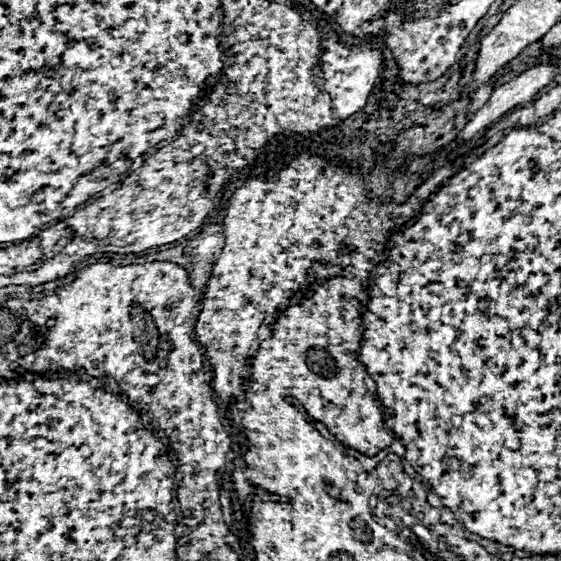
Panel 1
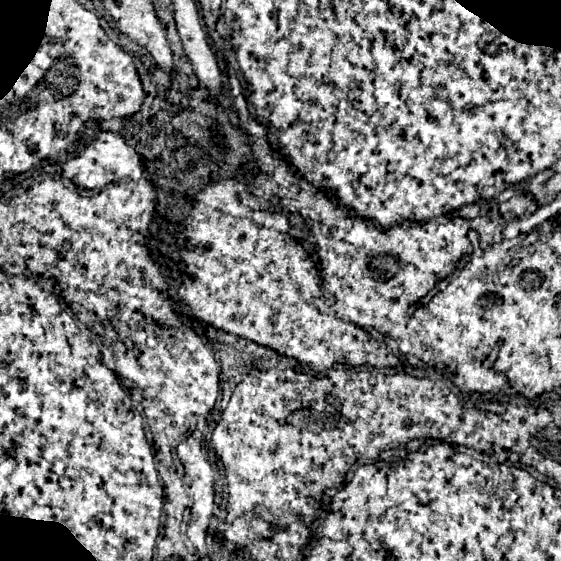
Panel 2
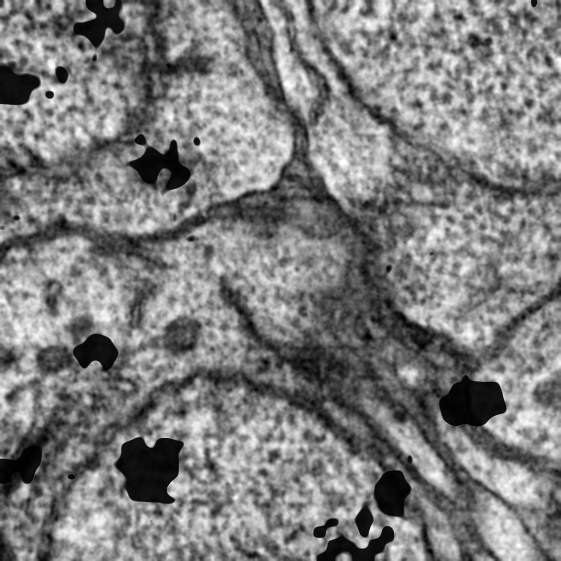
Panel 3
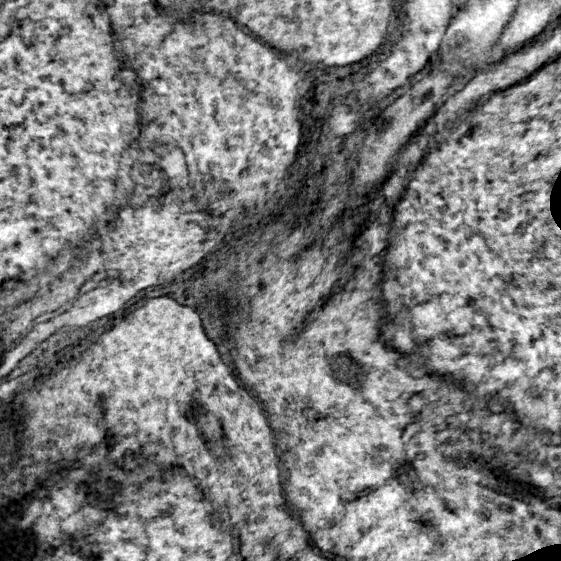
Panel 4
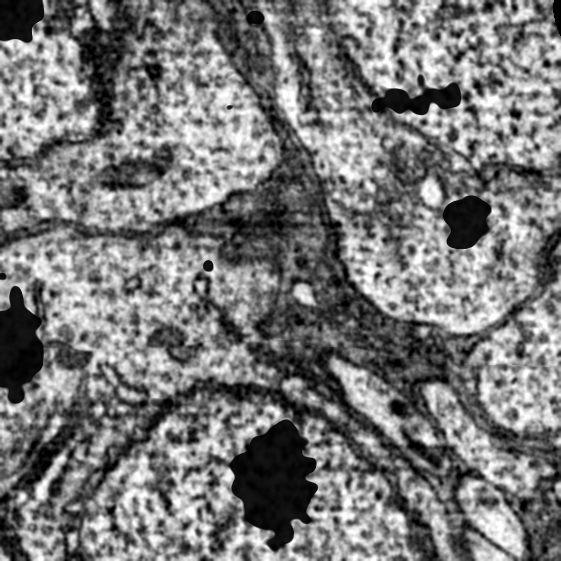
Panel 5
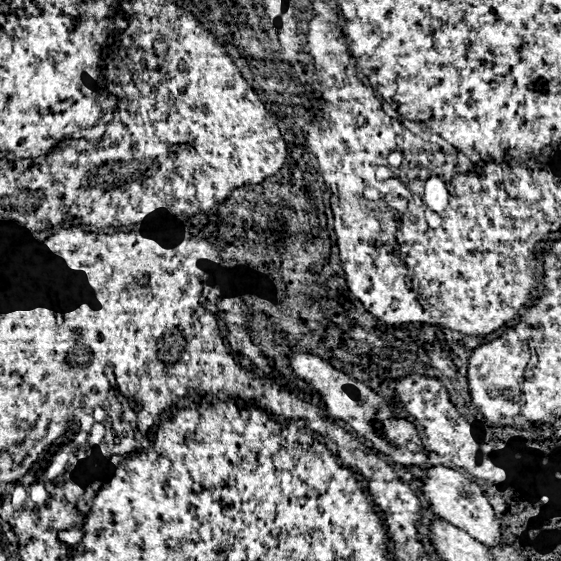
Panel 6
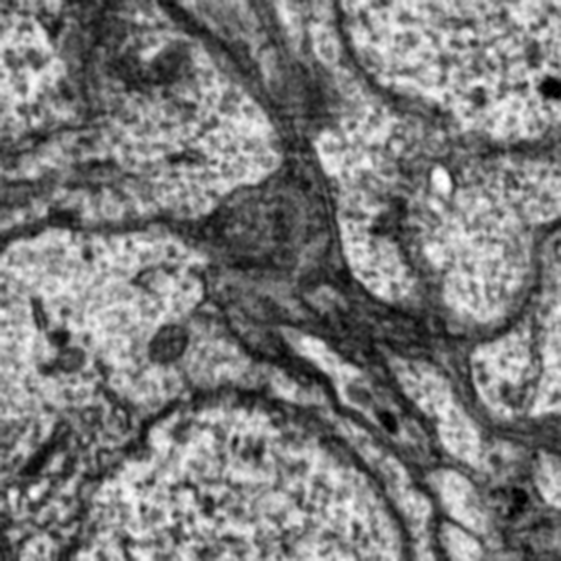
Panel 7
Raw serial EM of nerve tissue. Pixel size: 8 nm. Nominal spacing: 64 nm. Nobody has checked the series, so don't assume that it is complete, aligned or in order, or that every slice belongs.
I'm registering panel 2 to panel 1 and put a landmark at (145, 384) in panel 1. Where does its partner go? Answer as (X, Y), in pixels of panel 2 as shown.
(352, 436)

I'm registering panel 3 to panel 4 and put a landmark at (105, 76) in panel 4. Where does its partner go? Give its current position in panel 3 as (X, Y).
(520, 158)

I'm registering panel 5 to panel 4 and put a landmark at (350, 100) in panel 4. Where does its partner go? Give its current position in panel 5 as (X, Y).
(438, 385)

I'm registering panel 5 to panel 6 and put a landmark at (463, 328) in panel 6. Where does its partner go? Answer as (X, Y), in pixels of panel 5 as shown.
(455, 323)

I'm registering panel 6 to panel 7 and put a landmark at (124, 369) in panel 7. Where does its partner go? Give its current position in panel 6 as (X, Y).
(131, 370)

